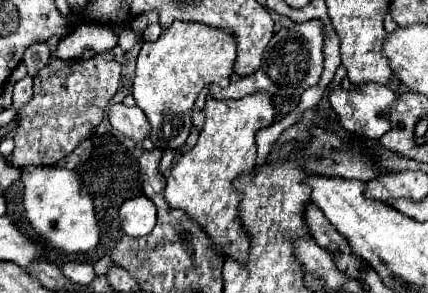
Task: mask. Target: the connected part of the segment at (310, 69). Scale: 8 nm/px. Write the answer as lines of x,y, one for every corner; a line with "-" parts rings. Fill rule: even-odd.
313,19
307,23
295,23
289,29
281,29
279,33
275,33
267,45
261,69
255,75
243,77
241,81
231,83
227,87
211,85
209,89
215,97
225,95
229,99
239,99
255,91
267,91
279,97
291,97
291,95
299,97
305,89
319,83
321,73
323,73
323,23

